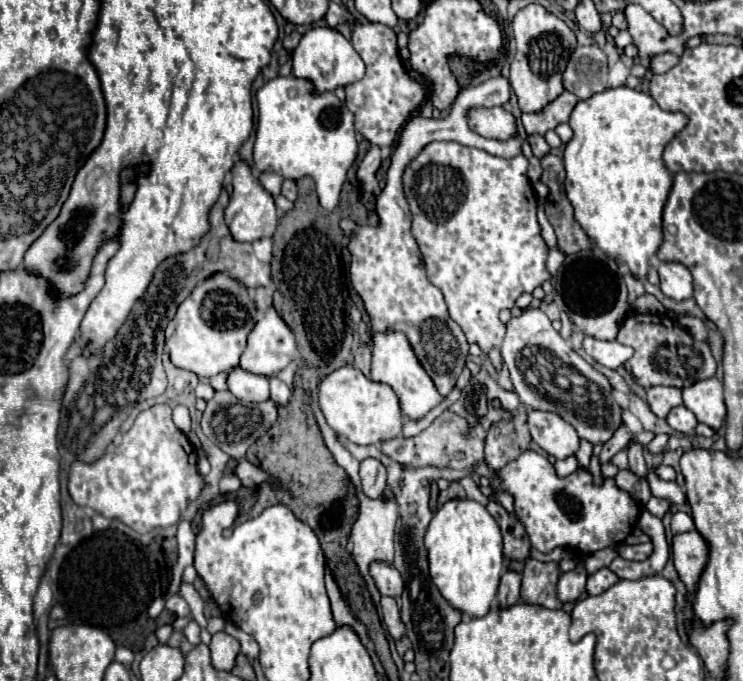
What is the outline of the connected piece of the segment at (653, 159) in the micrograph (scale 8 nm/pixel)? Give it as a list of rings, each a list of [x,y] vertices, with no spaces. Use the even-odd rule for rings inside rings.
[[[618,86],[618,88],[606,88],[604,92],[588,98],[588,100],[582,100],[576,104],[572,116],[570,116],[570,128],[574,130],[574,138],[566,144],[566,150],[564,150],[564,166],[566,166],[566,196],[568,200],[572,202],[574,206],[574,216],[576,220],[580,222],[580,226],[586,230],[586,234],[590,236],[590,240],[594,242],[594,246],[598,246],[600,250],[604,250],[606,254],[612,254],[616,258],[620,258],[624,264],[628,264],[630,272],[638,278],[646,278],[646,272],[648,272],[648,258],[652,254],[658,252],[660,244],[662,244],[662,212],[664,212],[664,206],[666,206],[666,200],[668,200],[668,194],[672,190],[672,172],[666,168],[664,160],[662,160],[662,154],[664,154],[664,148],[666,144],[688,124],[688,118],[682,114],[682,112],[666,112],[662,110],[654,98],[648,94],[648,92],[642,92],[642,90],[636,90],[636,88],[630,88],[630,86]]]

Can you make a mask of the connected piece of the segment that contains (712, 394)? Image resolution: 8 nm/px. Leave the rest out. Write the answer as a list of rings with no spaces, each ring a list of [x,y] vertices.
[[[718,378],[698,380],[682,390],[684,406],[690,408],[698,422],[718,430],[726,418],[726,406],[722,396],[722,384]]]

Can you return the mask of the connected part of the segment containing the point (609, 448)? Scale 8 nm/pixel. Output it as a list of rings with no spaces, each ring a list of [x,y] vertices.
[[[620,424],[618,430],[612,434],[612,438],[602,446],[602,452],[600,452],[600,464],[606,464],[618,450],[626,448],[628,442],[632,438],[632,432],[628,430],[626,424]]]

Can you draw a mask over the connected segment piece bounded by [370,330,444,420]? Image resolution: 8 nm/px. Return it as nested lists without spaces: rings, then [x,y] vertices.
[[[374,332],[372,334],[372,380],[384,382],[394,388],[400,398],[400,406],[404,416],[418,420],[430,412],[436,404],[444,400],[444,396],[436,390],[432,378],[422,368],[412,344],[408,342],[404,332]]]

